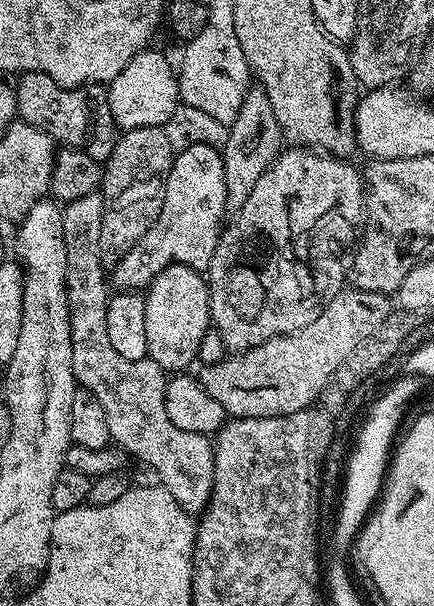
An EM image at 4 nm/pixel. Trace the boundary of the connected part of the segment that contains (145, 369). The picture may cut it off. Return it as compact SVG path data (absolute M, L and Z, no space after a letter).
M99 192L85 194L63 208L63 233L67 247L67 301L71 311L71 341L73 342L73 374L76 385L84 392L91 392L105 410L105 422L109 422L112 441L124 453L136 456L143 464L151 464L159 475L158 483L166 488L184 510L192 514L202 513L211 500L211 487L215 481L215 457L210 439L201 434L182 432L169 422L165 412L165 390L169 379L157 362L151 359L130 360L121 358L109 343L105 326L105 310L109 299L109 276L101 258L101 222L103 221L103 198Z

